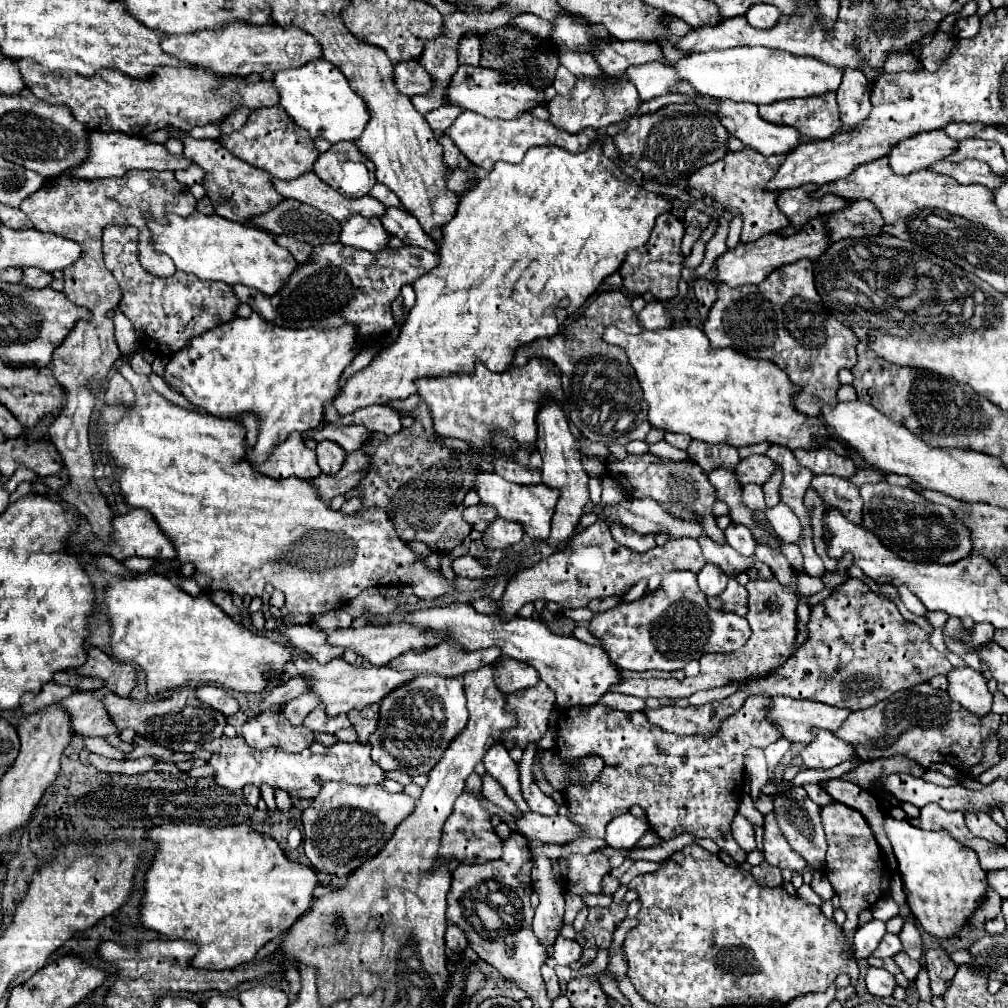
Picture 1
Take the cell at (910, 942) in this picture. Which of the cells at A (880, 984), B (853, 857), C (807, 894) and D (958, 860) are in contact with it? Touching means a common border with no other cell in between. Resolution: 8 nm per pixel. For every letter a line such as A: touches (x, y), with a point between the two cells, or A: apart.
A: apart
B: apart
C: apart
D: touches (918, 926)

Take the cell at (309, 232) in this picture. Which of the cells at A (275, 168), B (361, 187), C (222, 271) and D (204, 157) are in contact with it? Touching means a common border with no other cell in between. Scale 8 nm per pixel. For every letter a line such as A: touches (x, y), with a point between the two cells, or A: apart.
A: apart
B: apart
C: touches (260, 228)
D: touches (265, 211)

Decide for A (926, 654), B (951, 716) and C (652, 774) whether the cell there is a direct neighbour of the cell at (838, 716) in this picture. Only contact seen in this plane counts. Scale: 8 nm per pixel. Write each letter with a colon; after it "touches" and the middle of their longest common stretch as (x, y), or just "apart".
A: touches (812, 700)
B: touches (842, 722)
C: touches (769, 721)

